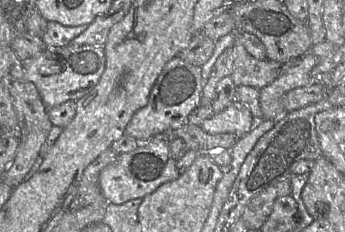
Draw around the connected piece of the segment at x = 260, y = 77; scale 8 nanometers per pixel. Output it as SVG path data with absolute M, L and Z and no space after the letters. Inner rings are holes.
M235 28L234 66L231 79L236 86L246 85L262 89L272 83L286 70L297 64L297 59L287 61L257 60L251 56L241 42L241 33Z

